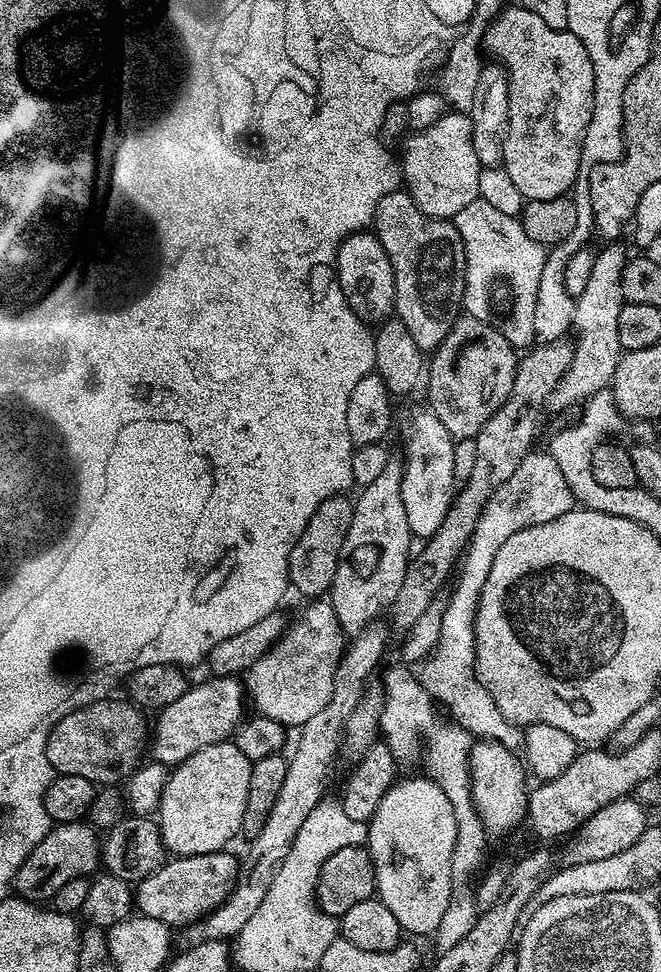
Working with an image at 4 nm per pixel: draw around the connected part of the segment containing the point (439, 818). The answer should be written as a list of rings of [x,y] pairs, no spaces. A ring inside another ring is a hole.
[[[420,774],[410,777],[409,780],[403,780],[392,785],[391,790],[382,798],[372,819],[367,821],[366,847],[376,870],[376,891],[379,900],[394,913],[394,918],[398,918],[400,927],[405,933],[413,932],[416,936],[431,937],[438,922],[442,922],[442,914],[446,914],[446,910],[454,904],[452,900],[454,806],[450,806],[450,798],[446,798],[442,786],[428,779],[427,775]]]

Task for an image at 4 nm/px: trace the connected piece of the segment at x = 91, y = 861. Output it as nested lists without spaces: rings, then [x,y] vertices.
[[[87,822],[78,824],[56,824],[30,850],[26,862],[18,870],[14,881],[15,895],[21,900],[33,902],[51,901],[52,895],[66,882],[74,882],[79,876],[91,877],[102,864],[102,840],[97,829]]]

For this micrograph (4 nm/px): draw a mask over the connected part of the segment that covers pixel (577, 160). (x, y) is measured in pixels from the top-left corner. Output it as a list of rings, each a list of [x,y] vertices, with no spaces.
[[[519,6],[508,8],[505,12],[497,11],[496,19],[484,33],[482,44],[486,52],[488,47],[493,61],[502,62],[509,80],[509,120],[507,131],[503,134],[502,167],[525,201],[568,196],[573,191],[576,175],[582,169],[580,147],[592,113],[594,66],[590,62],[590,54],[586,54],[586,46],[582,46],[572,32],[554,30],[546,26],[534,10]]]

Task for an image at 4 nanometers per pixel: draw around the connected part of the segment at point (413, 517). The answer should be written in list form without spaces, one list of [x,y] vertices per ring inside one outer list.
[[[431,410],[423,411],[413,418],[402,451],[402,502],[406,502],[406,522],[410,522],[410,530],[416,538],[433,536],[438,526],[442,526],[442,518],[446,518],[458,488],[454,474],[454,438]]]

